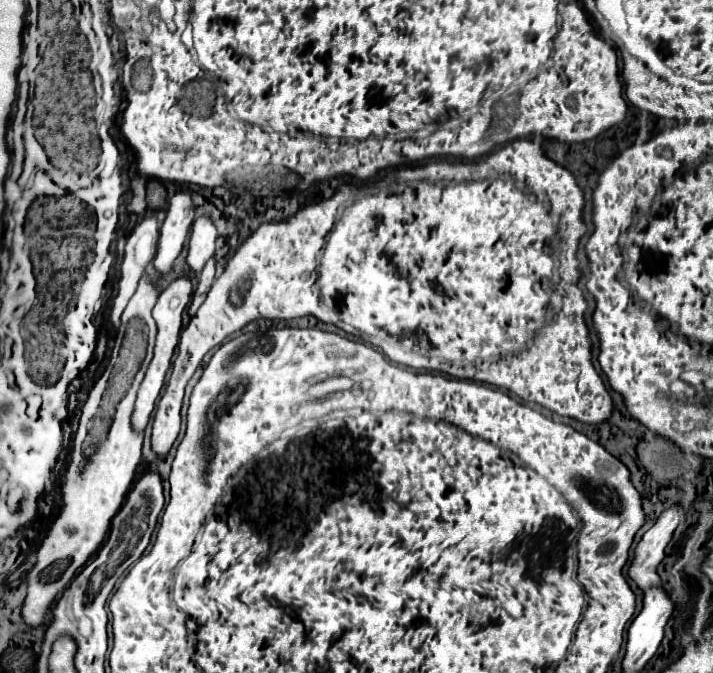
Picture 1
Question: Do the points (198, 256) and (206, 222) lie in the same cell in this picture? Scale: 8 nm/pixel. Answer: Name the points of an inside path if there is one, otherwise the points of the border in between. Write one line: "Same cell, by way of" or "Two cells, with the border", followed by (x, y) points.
Same cell, by way of (204, 239)

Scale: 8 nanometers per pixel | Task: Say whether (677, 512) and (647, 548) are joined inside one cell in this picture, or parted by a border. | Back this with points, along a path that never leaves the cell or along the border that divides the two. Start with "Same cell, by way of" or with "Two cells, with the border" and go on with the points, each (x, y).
Same cell, by way of (666, 521)

